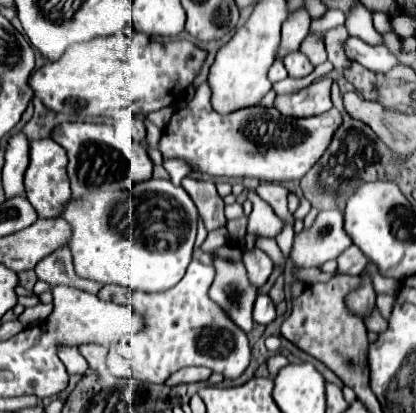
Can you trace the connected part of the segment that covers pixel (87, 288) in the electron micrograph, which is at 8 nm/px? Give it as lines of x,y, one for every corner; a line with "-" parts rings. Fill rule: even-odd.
68,248
56,250
54,254
46,256
38,266
36,266
36,274
40,280
48,282
50,286
72,286
90,294
98,294
98,290
102,288
102,284
98,282
86,282
84,278
78,278
78,274
74,272
72,266
72,254

